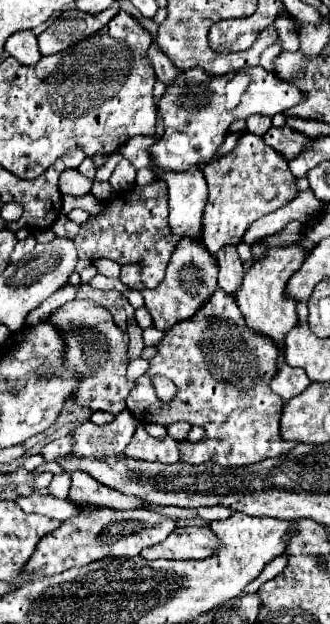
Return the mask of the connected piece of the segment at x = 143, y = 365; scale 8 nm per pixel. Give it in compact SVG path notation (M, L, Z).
M143 358L131 360L129 366L127 366L127 378L129 380L137 380L143 372L147 372L147 368L149 368L149 362L147 360L143 360Z

